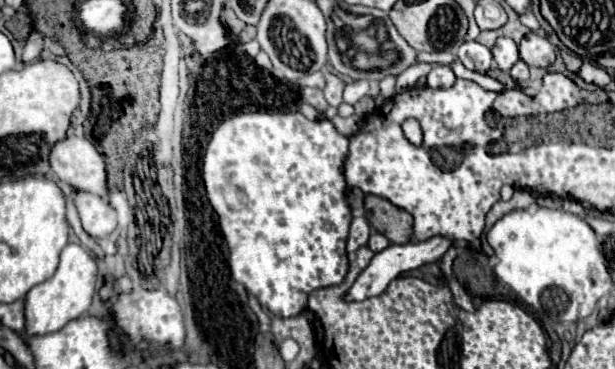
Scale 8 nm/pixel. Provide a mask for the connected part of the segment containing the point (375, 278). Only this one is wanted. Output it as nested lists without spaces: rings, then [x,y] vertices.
[[[433,237],[429,241],[409,241],[409,243],[403,243],[403,245],[397,245],[397,243],[391,243],[389,247],[385,247],[381,253],[375,253],[375,257],[371,259],[371,263],[361,271],[361,275],[355,279],[355,283],[351,285],[351,289],[343,295],[345,301],[363,301],[367,297],[375,297],[375,295],[381,295],[387,285],[399,277],[399,273],[405,273],[405,271],[411,271],[411,269],[417,269],[421,265],[427,265],[427,263],[435,263],[437,259],[441,259],[441,251],[447,251],[451,247],[451,241],[445,239],[445,237]]]

